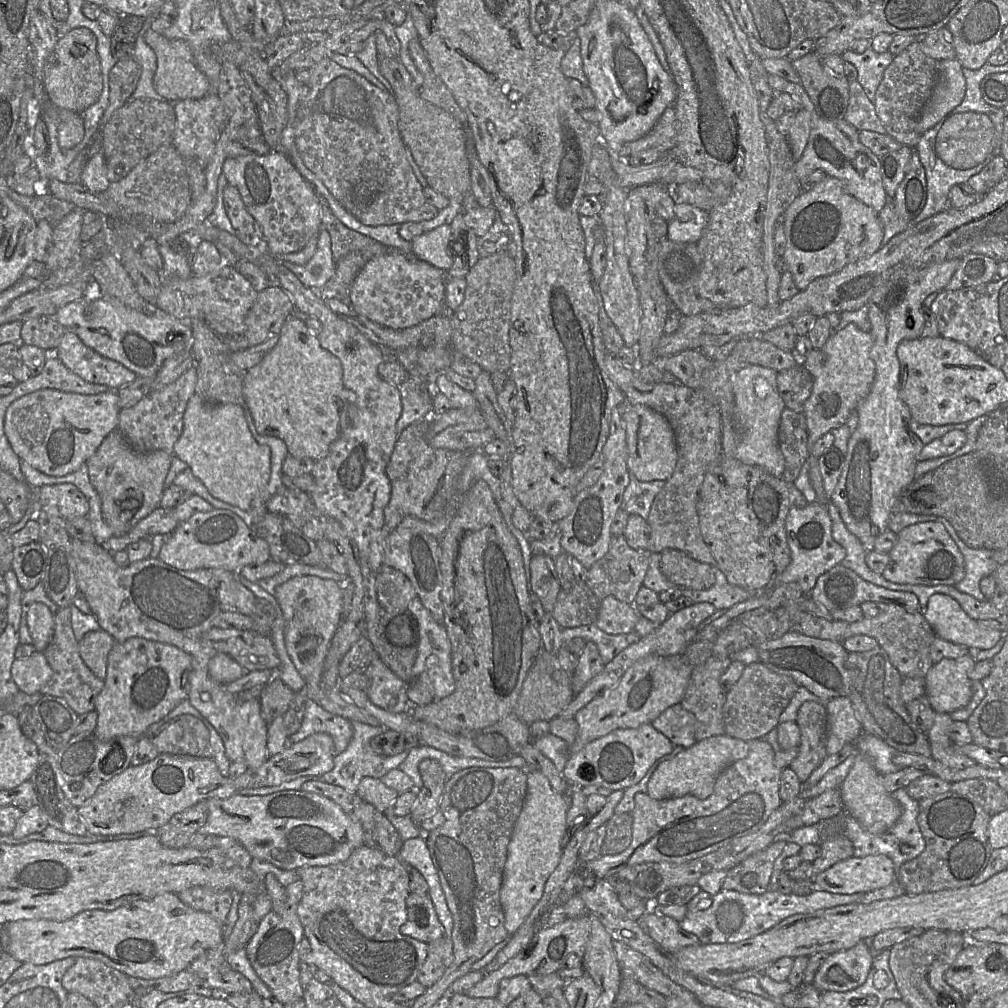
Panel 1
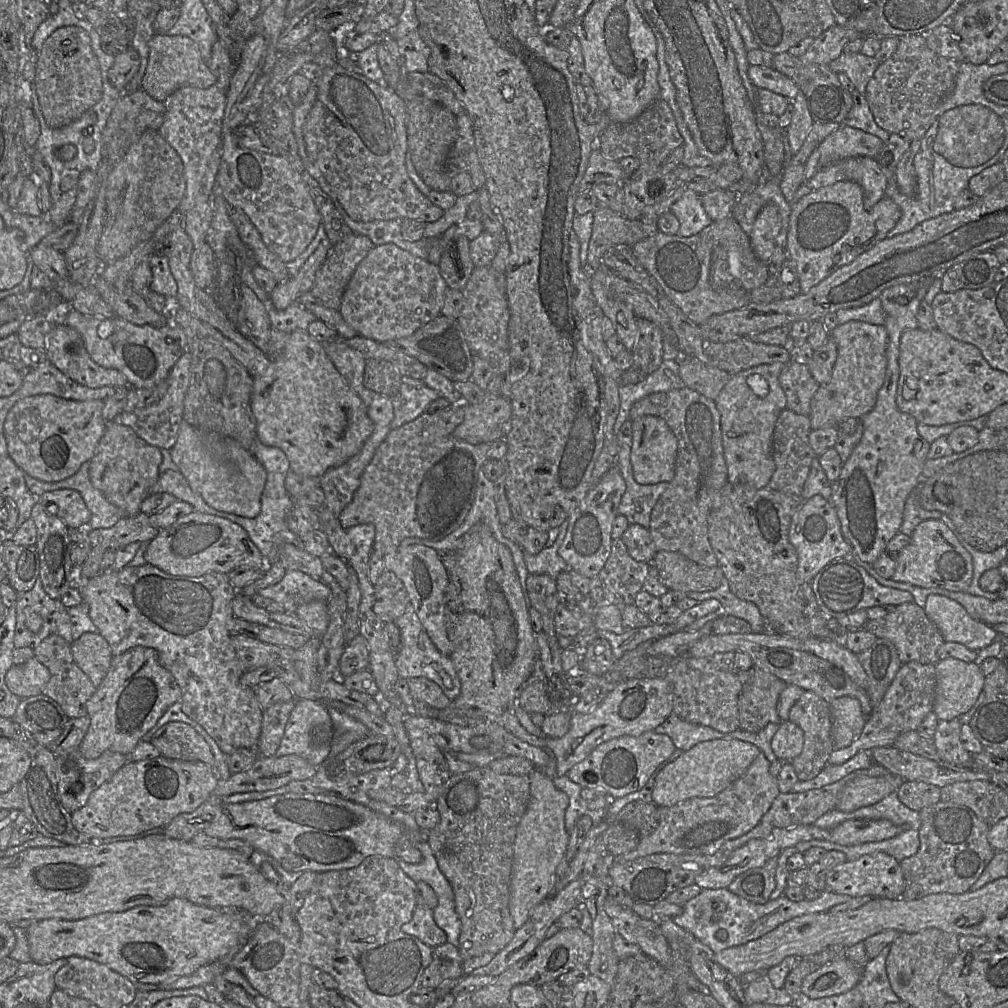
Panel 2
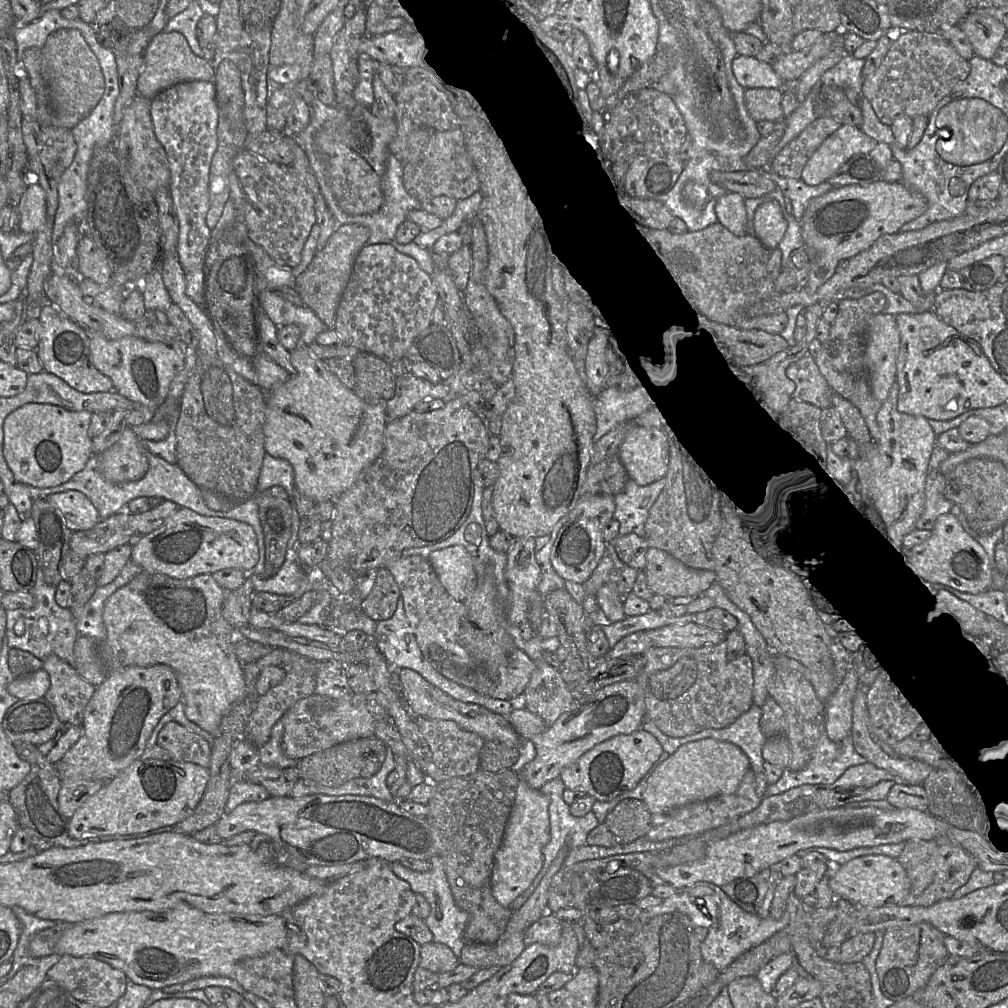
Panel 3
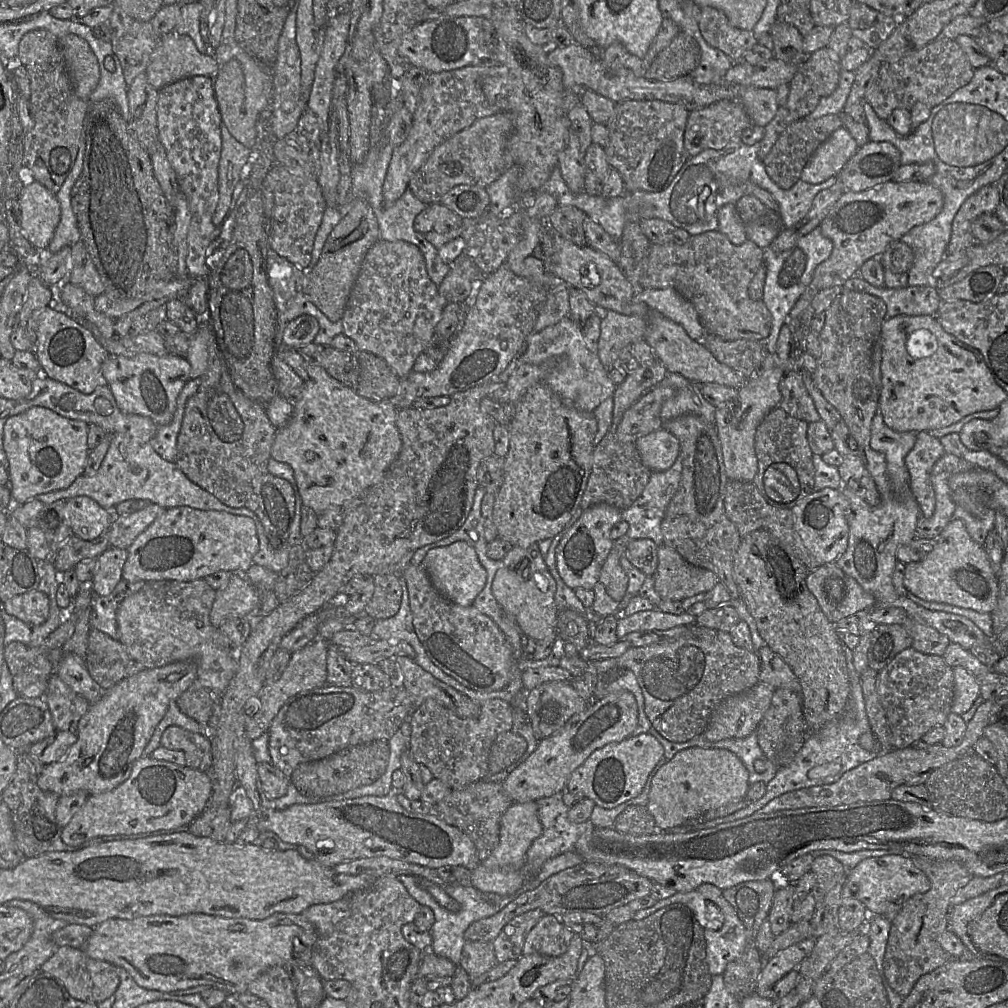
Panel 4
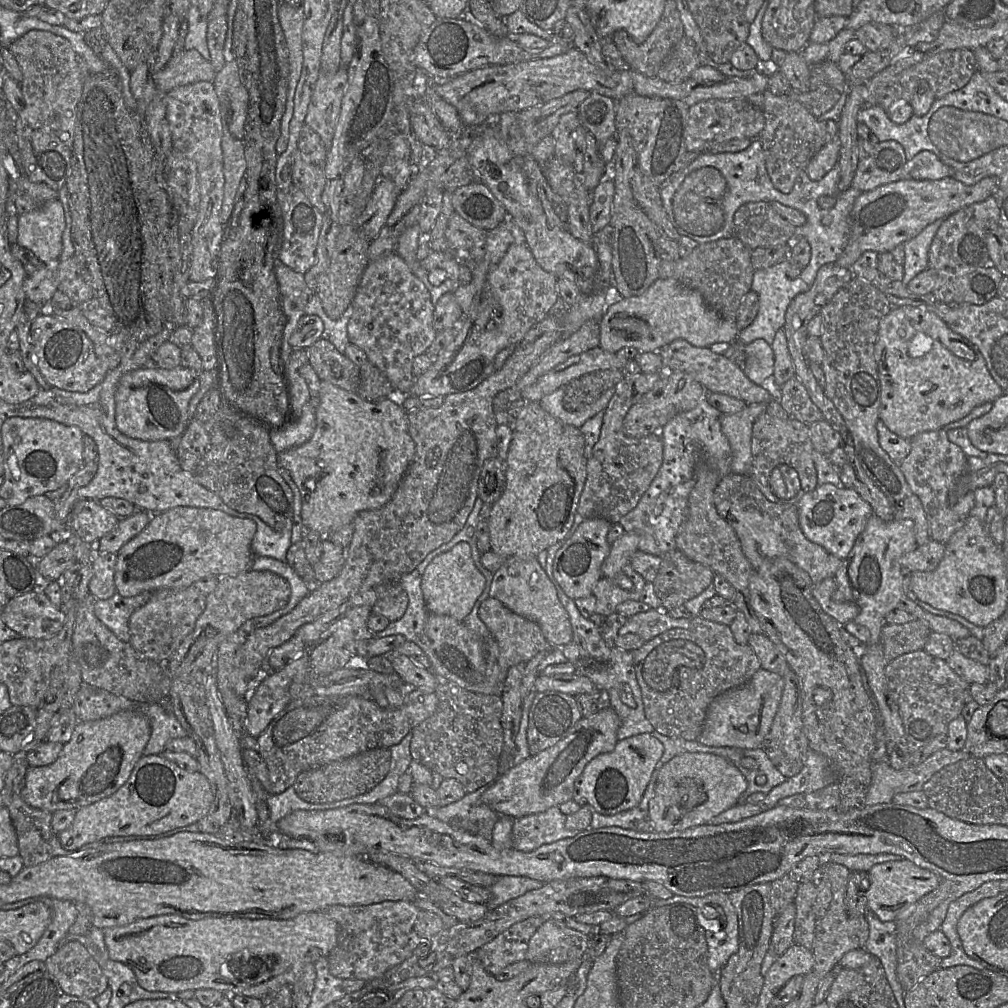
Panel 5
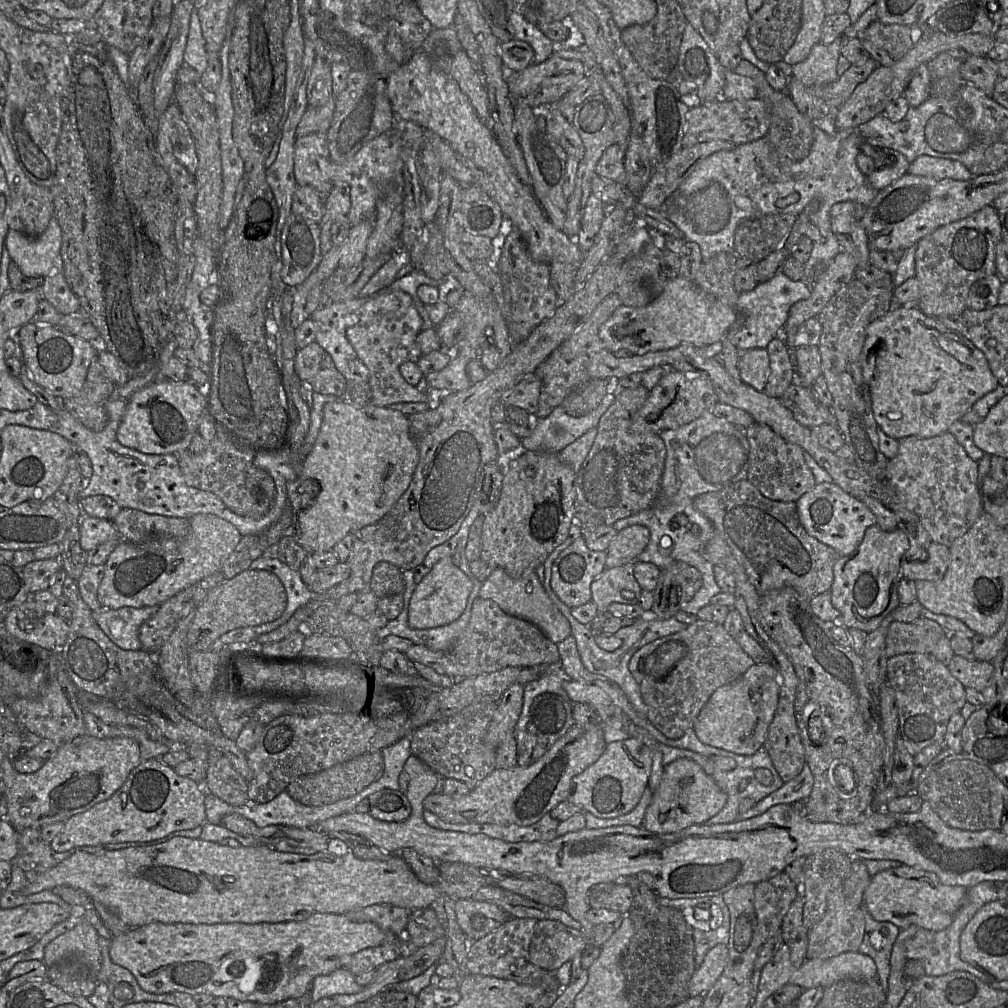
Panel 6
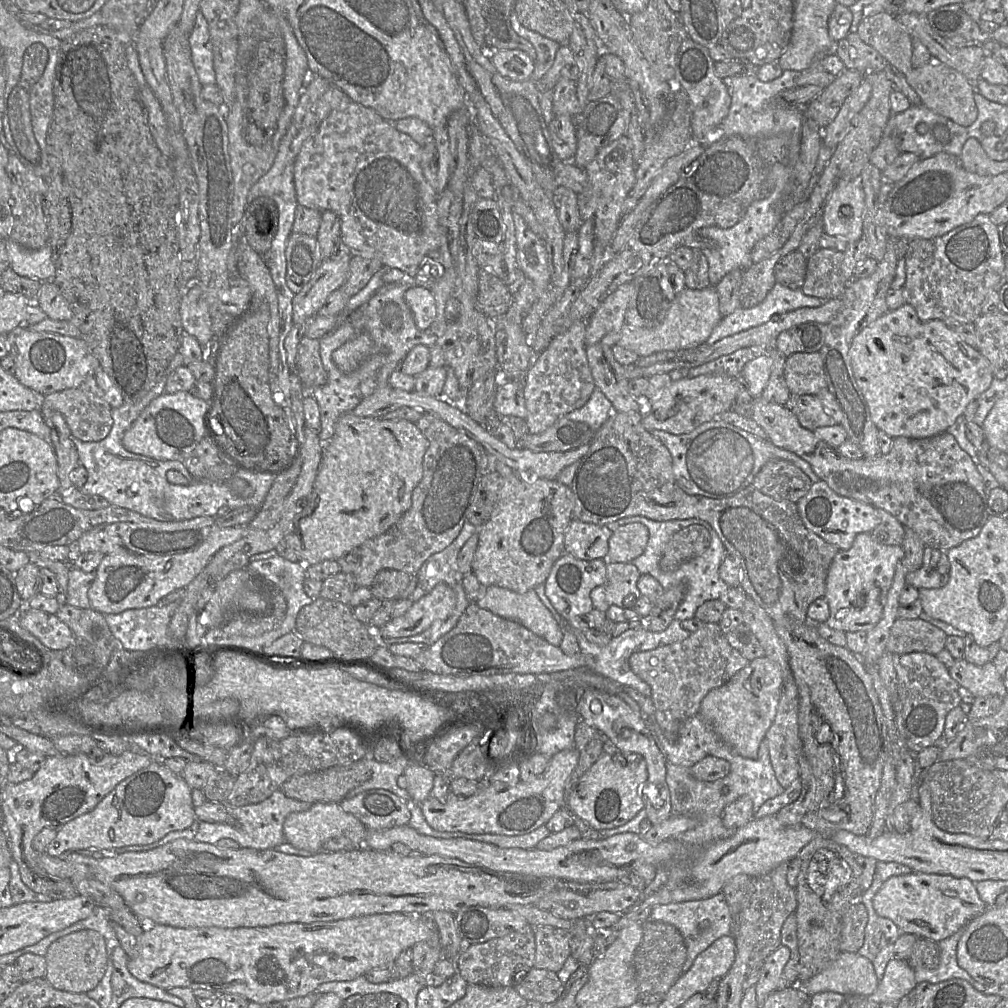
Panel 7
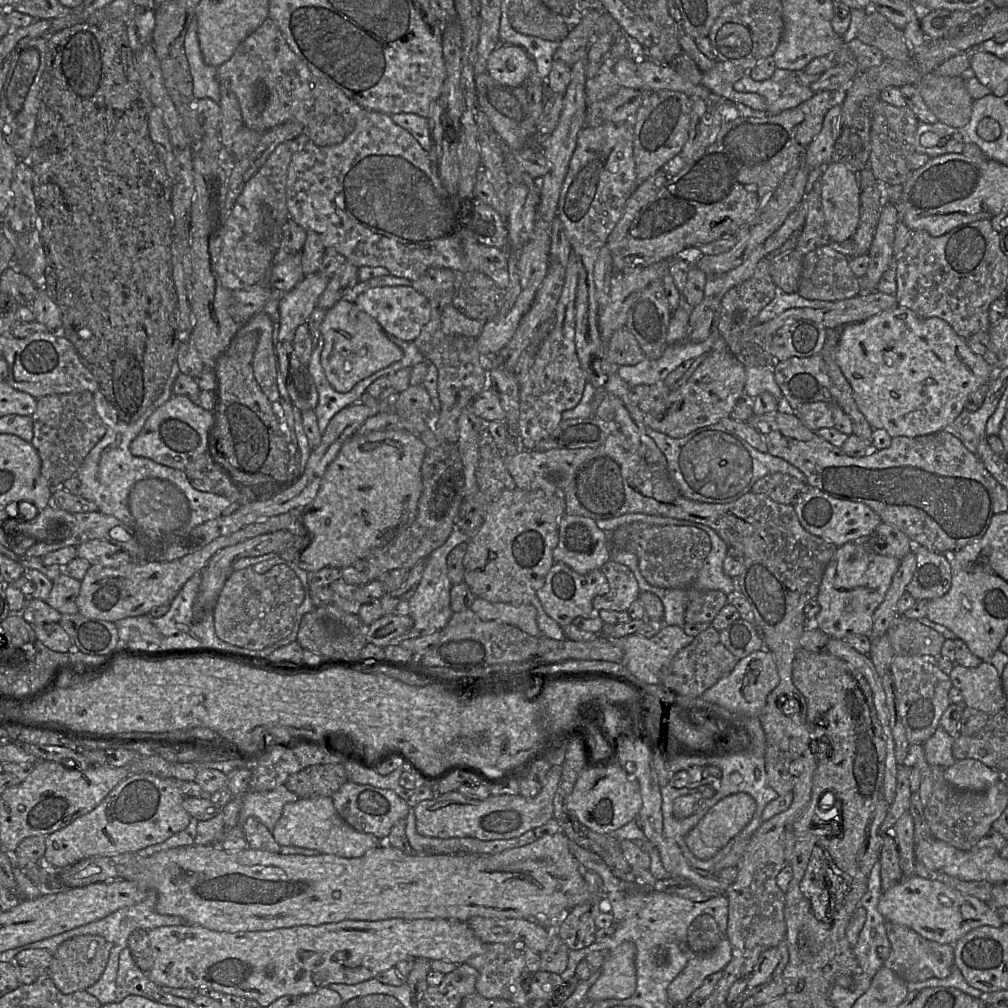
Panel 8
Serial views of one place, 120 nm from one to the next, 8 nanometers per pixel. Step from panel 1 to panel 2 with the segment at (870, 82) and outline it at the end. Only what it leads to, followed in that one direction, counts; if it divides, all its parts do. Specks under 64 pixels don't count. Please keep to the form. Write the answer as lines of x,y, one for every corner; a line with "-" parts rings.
842,53
828,64
833,73
844,73
859,94
864,94
866,85
876,67
872,57
861,53

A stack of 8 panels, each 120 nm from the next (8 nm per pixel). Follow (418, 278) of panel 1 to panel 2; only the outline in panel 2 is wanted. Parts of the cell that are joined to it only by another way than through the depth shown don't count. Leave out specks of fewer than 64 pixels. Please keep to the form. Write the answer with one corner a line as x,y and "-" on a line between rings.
388,243
375,246
358,265
342,298
340,313
357,335
385,343
412,335
441,314
447,285
438,266

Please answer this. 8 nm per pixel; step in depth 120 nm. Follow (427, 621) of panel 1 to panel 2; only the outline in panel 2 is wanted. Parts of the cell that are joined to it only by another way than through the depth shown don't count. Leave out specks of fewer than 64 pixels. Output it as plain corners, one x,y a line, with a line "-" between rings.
410,602
406,605
404,613
394,622
401,635
401,643
396,651
396,667
400,677
402,679
419,676
427,677
439,684
449,696
457,697
461,683
453,662
450,656
442,654
431,641

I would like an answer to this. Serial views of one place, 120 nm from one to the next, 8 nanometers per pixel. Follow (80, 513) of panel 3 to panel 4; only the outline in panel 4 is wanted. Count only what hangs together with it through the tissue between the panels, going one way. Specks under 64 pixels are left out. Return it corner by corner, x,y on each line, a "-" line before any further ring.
87,496
65,500
65,518
71,534
83,540
93,540
107,532
114,515

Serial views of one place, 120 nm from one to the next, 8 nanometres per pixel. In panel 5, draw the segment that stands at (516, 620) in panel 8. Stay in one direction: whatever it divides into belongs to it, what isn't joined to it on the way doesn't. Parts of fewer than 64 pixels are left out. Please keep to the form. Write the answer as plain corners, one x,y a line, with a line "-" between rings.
507,557
493,573
489,596
496,598
517,615
537,623
545,639
554,647
563,647
573,640
572,626
567,611
561,604
557,590
537,558

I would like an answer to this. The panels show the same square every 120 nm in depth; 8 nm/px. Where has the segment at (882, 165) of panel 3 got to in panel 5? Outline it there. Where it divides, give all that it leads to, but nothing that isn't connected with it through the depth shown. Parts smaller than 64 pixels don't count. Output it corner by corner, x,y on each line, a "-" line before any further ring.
894,140
879,142
871,154
858,161
851,186
860,192
866,192
898,181
906,161
900,143

